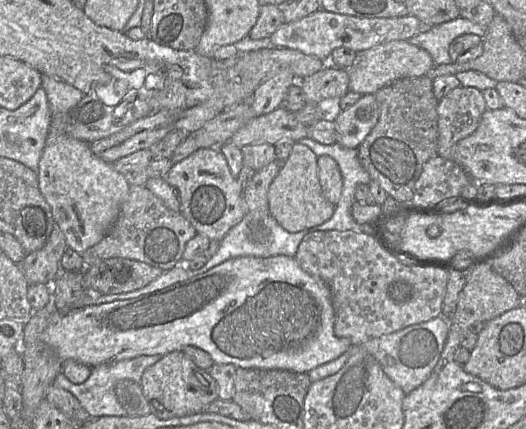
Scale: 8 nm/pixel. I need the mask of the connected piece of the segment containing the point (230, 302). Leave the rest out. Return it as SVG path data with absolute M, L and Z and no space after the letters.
M245 256L229 259L202 274L136 298L84 306L66 314L51 311L51 323L44 330L42 340L62 361L73 360L89 367L142 355L164 356L194 346L207 352L215 364L308 373L351 348L348 339L335 336L334 324L328 287L305 272L295 257Z

